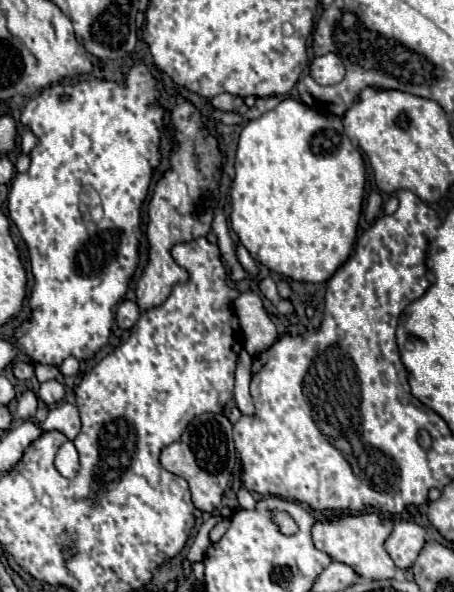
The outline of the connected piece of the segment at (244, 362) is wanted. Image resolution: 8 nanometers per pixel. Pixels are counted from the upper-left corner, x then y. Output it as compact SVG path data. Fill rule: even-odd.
M242 349L238 356L235 370L234 401L242 415L250 415L254 411L250 395L252 357Z

